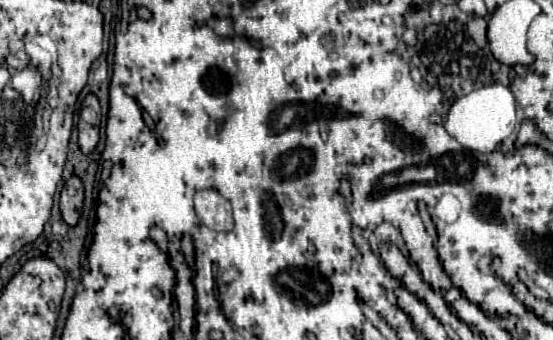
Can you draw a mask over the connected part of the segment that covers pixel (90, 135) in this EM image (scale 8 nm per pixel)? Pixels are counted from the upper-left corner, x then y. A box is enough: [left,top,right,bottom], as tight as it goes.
[77,120,99,154]

